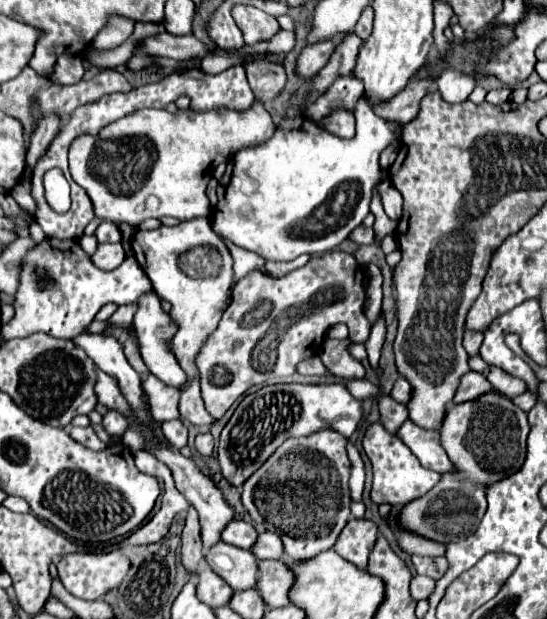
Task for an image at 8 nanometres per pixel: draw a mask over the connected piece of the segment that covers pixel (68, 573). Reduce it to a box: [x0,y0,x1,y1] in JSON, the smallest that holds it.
[56,548,130,600]

